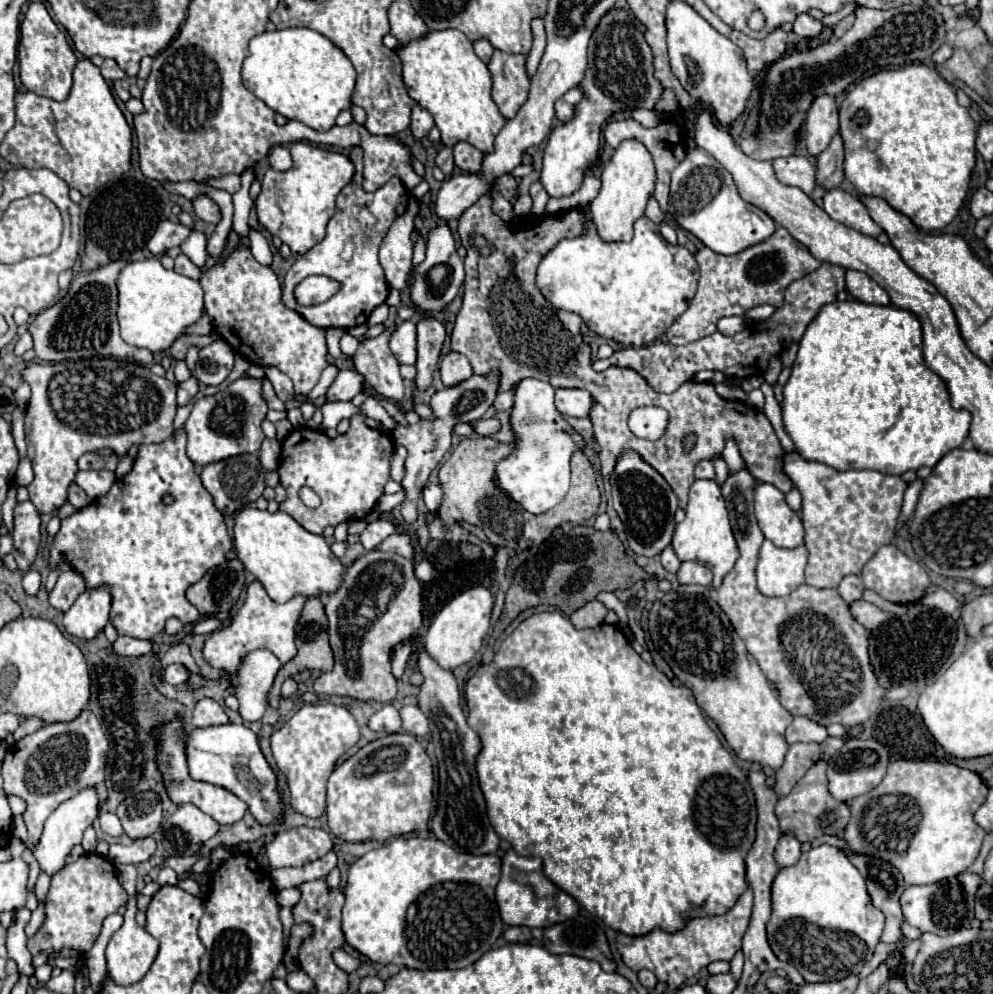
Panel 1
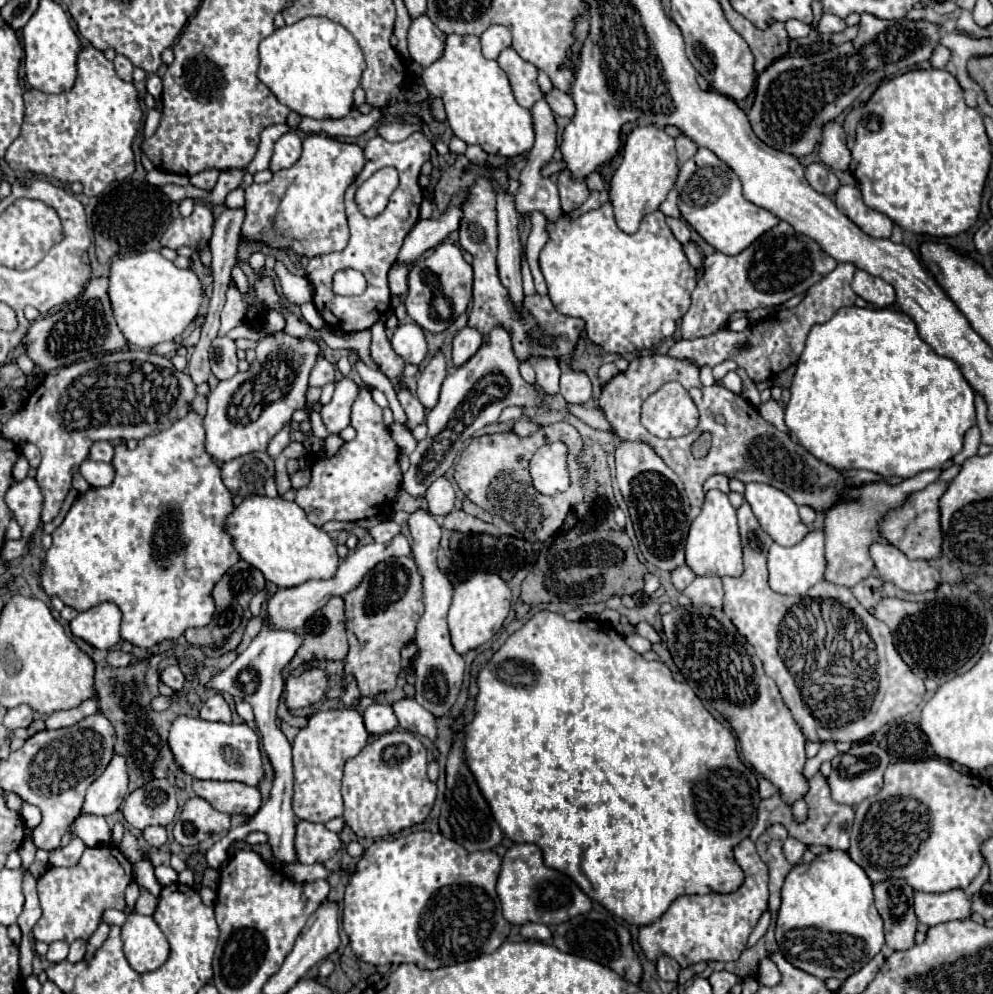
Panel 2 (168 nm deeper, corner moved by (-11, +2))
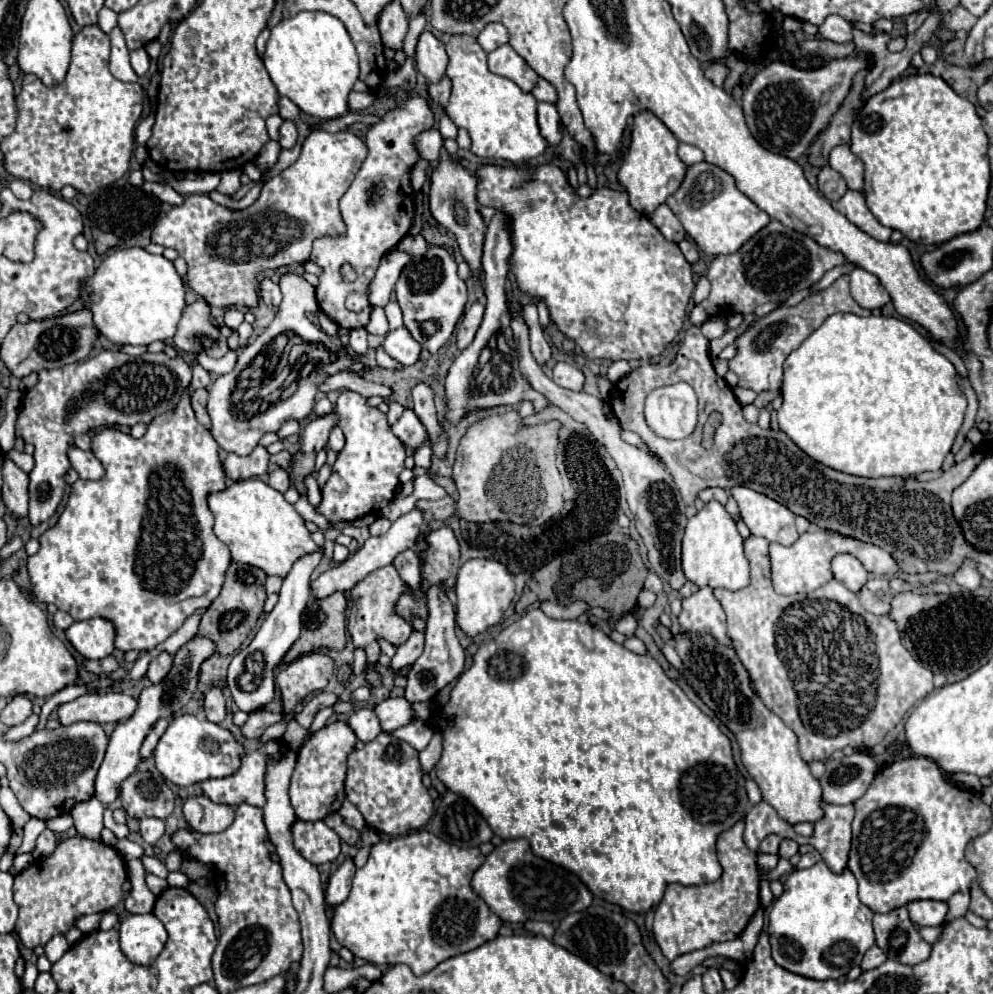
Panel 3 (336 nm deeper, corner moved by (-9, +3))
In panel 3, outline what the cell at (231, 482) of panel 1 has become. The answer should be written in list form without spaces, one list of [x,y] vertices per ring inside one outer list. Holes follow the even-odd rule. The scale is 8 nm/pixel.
[[[257,446],[247,456],[227,454],[227,458],[223,462],[225,474],[233,482],[247,480],[247,478],[261,478],[261,476],[267,474],[267,466],[269,466],[269,452],[263,446]]]

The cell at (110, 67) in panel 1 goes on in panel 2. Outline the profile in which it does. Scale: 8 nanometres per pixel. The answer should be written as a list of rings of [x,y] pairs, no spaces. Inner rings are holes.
[[[117,55],[113,63],[115,63],[117,75],[119,75],[123,81],[133,81],[133,77],[131,77],[131,73],[133,73],[133,63],[131,63],[125,55]]]

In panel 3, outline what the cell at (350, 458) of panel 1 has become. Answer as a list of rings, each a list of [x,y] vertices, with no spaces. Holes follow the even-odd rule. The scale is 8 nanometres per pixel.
[[[341,392],[335,408],[347,442],[333,464],[333,472],[321,490],[321,504],[315,510],[331,522],[351,522],[359,516],[379,514],[397,496],[399,472],[405,468],[403,460],[407,454],[401,440],[389,430],[385,414],[369,406],[359,392]]]

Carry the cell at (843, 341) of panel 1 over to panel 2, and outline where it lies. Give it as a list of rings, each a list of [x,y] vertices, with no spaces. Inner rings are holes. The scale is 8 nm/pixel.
[[[843,307],[839,309],[833,319],[829,319],[823,325],[815,325],[809,331],[807,337],[807,345],[797,361],[797,369],[791,381],[791,399],[785,407],[785,425],[789,427],[789,431],[797,437],[797,441],[817,459],[825,461],[827,465],[843,471],[843,469],[865,469],[865,471],[873,471],[879,473],[883,477],[891,477],[891,475],[899,475],[903,479],[913,477],[921,471],[927,469],[937,469],[943,467],[951,457],[955,457],[961,447],[963,447],[963,435],[969,427],[975,425],[975,405],[973,405],[973,389],[971,385],[965,381],[963,373],[959,371],[957,363],[937,355],[917,333],[917,327],[913,323],[911,317],[907,317],[901,311],[895,309],[873,309],[873,307]]]

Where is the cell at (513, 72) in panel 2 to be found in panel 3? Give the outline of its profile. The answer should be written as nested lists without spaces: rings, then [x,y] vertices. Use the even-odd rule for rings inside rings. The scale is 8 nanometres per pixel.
[[[503,44],[497,50],[489,52],[487,58],[489,58],[489,70],[493,74],[513,80],[523,92],[531,92],[531,88],[539,80],[535,70],[529,68],[529,64],[509,44]]]

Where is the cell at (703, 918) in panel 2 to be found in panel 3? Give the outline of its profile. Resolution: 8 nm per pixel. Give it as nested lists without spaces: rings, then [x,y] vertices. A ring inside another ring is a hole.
[[[737,822],[731,830],[717,838],[717,854],[723,866],[723,876],[717,882],[703,886],[671,884],[665,890],[663,902],[655,910],[653,934],[667,960],[703,950],[715,942],[735,940],[745,930],[751,916],[759,910],[757,854],[743,842],[743,822]]]

